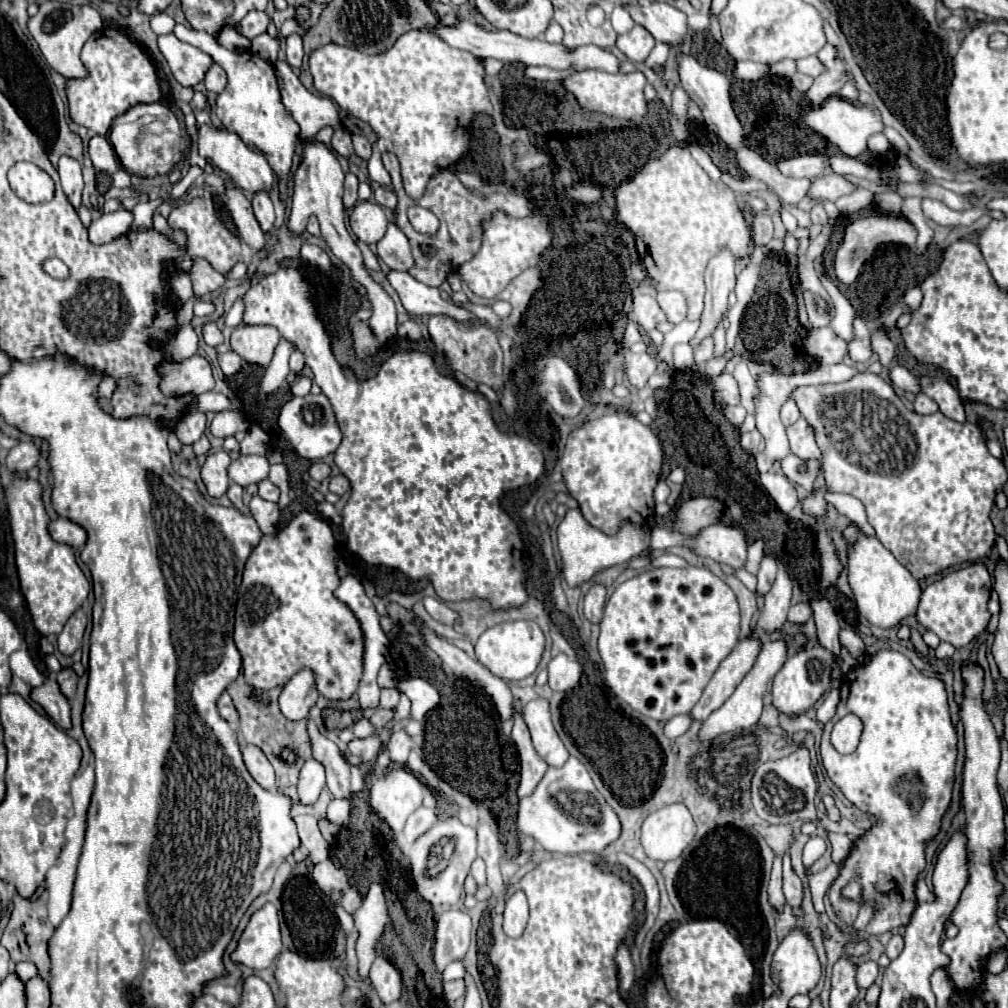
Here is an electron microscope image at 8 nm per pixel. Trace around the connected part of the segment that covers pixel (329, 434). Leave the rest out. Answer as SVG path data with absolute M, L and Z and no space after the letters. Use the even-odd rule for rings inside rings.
M309 393L305 397L293 397L291 401L287 401L279 413L279 427L287 441L291 443L291 447L309 461L319 461L325 455L333 453L343 439L333 407L325 395Z

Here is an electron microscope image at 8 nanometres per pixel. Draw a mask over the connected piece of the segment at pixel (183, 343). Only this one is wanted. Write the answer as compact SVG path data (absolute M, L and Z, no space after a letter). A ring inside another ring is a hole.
M187 323L187 325L171 339L171 343L167 345L167 351L171 353L173 359L183 361L183 359L189 359L191 355L195 355L195 353L197 353L197 347L199 347L199 337L197 337L193 325Z

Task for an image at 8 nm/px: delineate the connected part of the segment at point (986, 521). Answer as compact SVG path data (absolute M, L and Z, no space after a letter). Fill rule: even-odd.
M869 371L857 373L845 383L797 387L791 399L795 399L801 415L815 431L815 441L823 455L827 489L853 495L865 505L867 519L879 541L915 579L931 579L947 569L975 563L989 555L995 545L995 527L989 515L997 489L1007 481L1007 471L987 451L977 425L957 423L943 413L917 415L903 405L889 381Z

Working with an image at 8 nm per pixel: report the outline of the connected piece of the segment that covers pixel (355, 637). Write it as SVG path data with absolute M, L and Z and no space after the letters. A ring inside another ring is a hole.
M301 511L297 517L293 517L283 529L279 529L273 535L263 535L263 539L259 541L259 545L251 551L247 563L245 563L245 571L243 571L243 581L239 587L239 599L237 599L237 613L235 613L235 645L243 657L243 675L245 681L257 689L273 689L277 685L285 685L289 681L291 675L295 675L301 667L311 667L315 671L315 679L317 679L317 689L321 695L325 695L327 699L347 699L355 693L357 683L361 679L361 671L363 671L363 633L359 629L357 619L353 617L353 613L347 609L347 605L343 605L339 599L335 599L333 591L339 587L341 579L337 575L337 551L335 551L335 537L333 531L329 527L329 523L315 511Z

